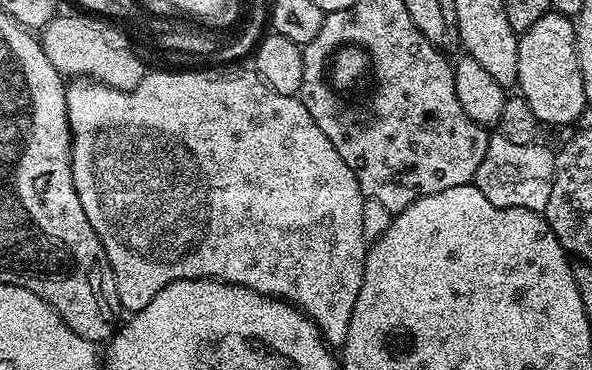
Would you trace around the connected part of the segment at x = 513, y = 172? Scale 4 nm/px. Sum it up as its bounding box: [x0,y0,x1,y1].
[473,132,555,211]

